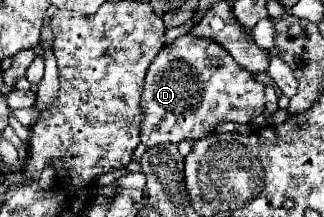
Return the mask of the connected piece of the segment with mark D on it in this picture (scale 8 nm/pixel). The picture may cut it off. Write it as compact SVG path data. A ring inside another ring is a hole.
M190 34L178 36L162 48L146 72L146 84L142 92L142 144L178 144L182 140L200 140L214 132L222 122L240 122L248 124L264 112L264 84L260 84L252 72L244 70L234 62L234 58L210 38L192 38Z

